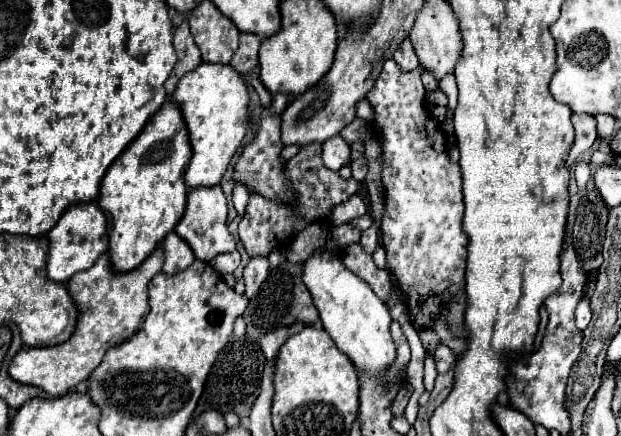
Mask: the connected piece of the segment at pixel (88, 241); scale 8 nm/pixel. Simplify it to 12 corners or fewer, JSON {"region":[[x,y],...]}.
{"region":[[68,206],[48,232],[48,278],[68,282],[108,250],[106,214]]}

